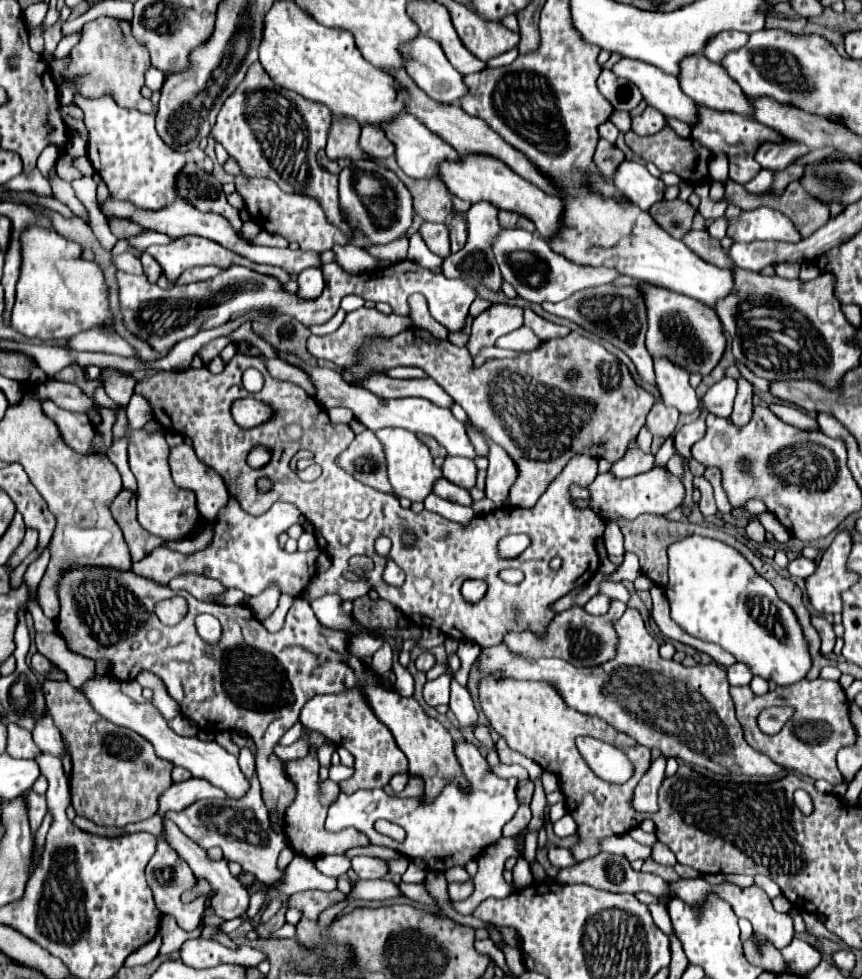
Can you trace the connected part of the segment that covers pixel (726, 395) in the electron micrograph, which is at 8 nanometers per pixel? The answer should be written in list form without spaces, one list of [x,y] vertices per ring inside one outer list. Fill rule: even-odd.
[[[722,378],[718,384],[714,384],[706,392],[706,396],[702,400],[702,408],[708,408],[716,416],[728,418],[732,414],[734,398],[736,398],[736,380],[734,378]]]

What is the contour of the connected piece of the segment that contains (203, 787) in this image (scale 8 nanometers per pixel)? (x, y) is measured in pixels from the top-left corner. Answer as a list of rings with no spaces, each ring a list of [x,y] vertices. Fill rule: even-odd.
[[[190,778],[180,784],[172,784],[168,790],[164,790],[158,798],[158,816],[166,816],[170,810],[178,812],[184,810],[186,806],[202,800],[202,798],[226,798],[226,792],[216,786],[212,786],[206,780],[200,778]]]

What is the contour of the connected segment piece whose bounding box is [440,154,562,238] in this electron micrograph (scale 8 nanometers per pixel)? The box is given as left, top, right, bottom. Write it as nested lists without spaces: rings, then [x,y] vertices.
[[[462,154],[458,162],[440,164],[440,178],[446,188],[462,200],[468,200],[472,204],[488,200],[500,210],[514,210],[518,214],[524,214],[536,224],[536,230],[542,238],[550,238],[562,220],[562,202],[556,196],[546,194],[538,186],[526,182],[522,176],[514,174],[514,170],[508,170],[504,162],[498,162],[498,158],[486,158],[486,154],[474,154],[474,158],[470,158],[470,154]]]

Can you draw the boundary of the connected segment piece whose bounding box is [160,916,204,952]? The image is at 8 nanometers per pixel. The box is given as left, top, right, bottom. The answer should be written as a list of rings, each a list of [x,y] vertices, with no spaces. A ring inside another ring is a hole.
[[[166,916],[166,922],[162,922],[162,930],[160,930],[160,936],[164,938],[162,942],[162,948],[166,950],[180,950],[180,946],[190,940],[190,938],[199,938],[202,930],[204,928],[204,923],[201,920],[200,925],[194,932],[184,932],[182,928],[178,928],[178,924],[174,922],[172,916]]]

